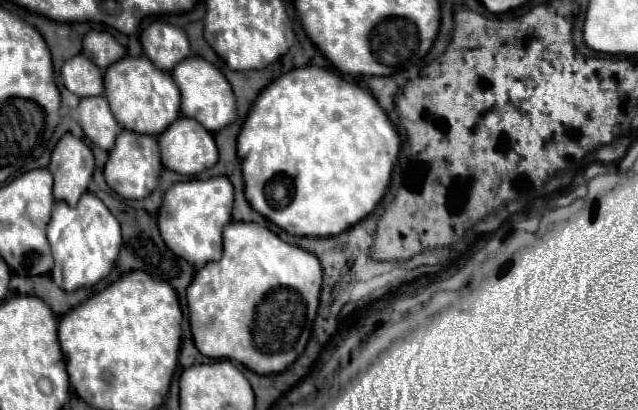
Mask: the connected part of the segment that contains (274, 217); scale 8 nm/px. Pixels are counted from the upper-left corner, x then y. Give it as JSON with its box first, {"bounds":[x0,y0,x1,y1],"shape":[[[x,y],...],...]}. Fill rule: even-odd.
{"bounds":[238,66,400,238],"shape":[[[304,66],[304,68],[294,68],[286,74],[282,74],[278,80],[270,82],[262,92],[260,96],[256,98],[240,134],[238,134],[238,158],[242,162],[242,174],[244,174],[244,186],[246,186],[246,198],[250,202],[250,206],[262,214],[264,218],[268,218],[270,222],[278,224],[282,230],[286,230],[288,234],[294,234],[294,236],[314,236],[314,238],[328,238],[328,236],[336,236],[344,230],[348,230],[350,226],[354,226],[356,222],[360,222],[362,218],[366,218],[374,208],[376,204],[380,202],[380,198],[384,196],[386,188],[388,188],[388,182],[390,182],[390,174],[392,174],[392,168],[394,168],[394,162],[398,158],[398,150],[400,150],[400,138],[392,126],[392,122],[388,120],[386,112],[378,106],[376,98],[352,84],[352,82],[346,82],[342,76],[338,76],[336,72],[332,70],[324,70],[324,68],[318,68],[318,66]]]}

